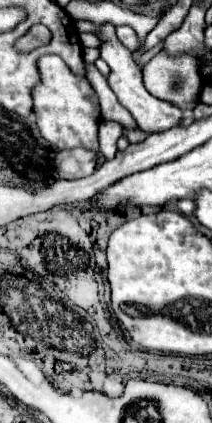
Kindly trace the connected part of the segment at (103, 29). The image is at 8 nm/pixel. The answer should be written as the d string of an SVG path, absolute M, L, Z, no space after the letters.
M76 21L76 27L78 27L78 31L86 31L86 33L92 33L92 35L98 37L100 57L110 67L108 85L116 93L118 101L132 113L132 117L134 117L134 121L138 123L140 129L144 129L148 133L156 133L156 131L166 131L170 127L176 127L180 123L182 111L176 105L172 105L168 101L162 101L162 99L158 99L158 97L154 97L146 91L144 79L142 79L142 67L136 63L132 53L126 47L122 47L122 43L118 43L118 37L116 37L116 31L114 31L112 23L96 25L96 23L90 23L90 21Z

